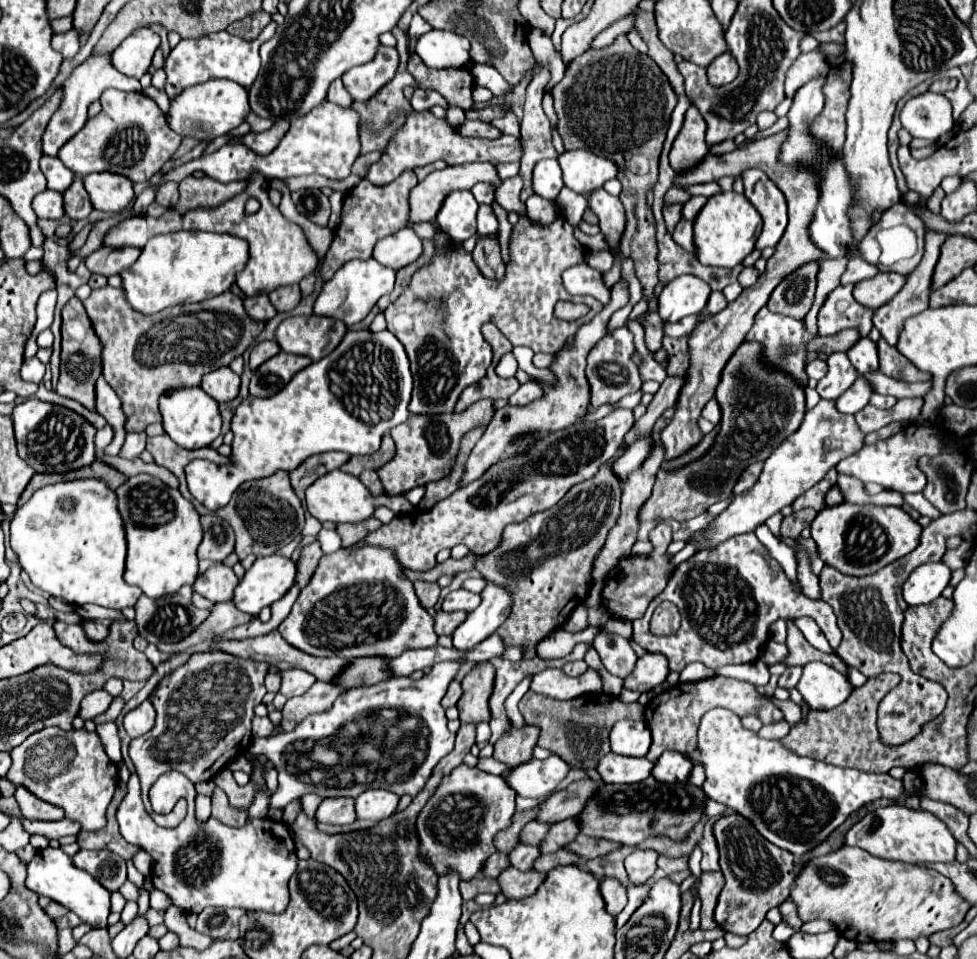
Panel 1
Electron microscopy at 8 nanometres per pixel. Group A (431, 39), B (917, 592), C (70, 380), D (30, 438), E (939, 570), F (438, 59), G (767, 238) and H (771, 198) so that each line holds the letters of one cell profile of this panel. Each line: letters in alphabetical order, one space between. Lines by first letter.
A F
B E
C
D
G H

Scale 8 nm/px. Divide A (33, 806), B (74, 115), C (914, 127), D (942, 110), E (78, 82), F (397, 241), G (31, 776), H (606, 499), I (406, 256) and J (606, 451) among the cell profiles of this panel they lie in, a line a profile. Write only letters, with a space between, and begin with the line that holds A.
A
B E
C D
F I
G
H
J

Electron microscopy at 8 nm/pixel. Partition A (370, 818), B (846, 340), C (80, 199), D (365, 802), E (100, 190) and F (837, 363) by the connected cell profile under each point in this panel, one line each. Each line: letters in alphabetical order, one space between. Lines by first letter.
A D
B
C
E
F

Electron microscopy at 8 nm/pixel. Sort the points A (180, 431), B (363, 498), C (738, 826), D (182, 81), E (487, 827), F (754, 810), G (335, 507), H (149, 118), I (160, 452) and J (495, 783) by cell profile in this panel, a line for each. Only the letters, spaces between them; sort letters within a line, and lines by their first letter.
A
B G
C
D
E J
F
H
I

